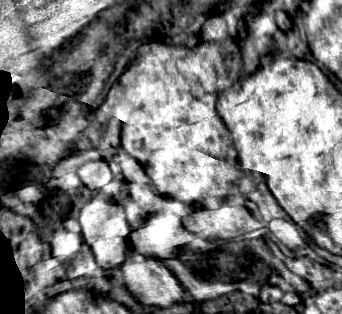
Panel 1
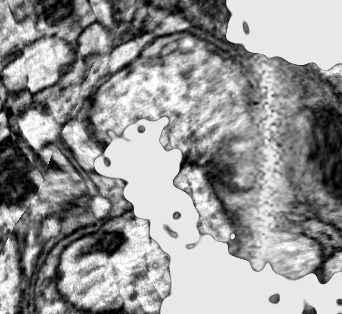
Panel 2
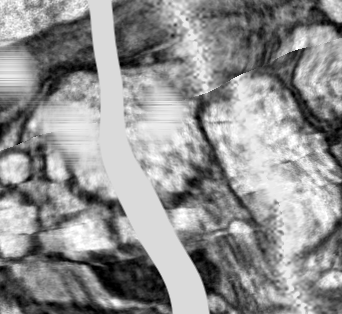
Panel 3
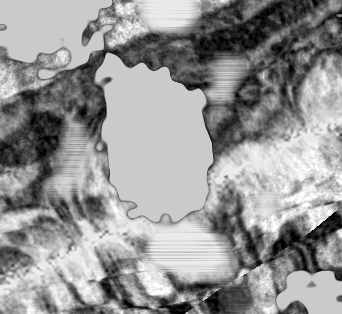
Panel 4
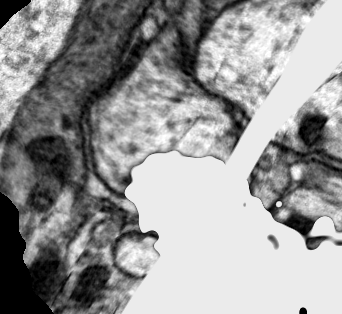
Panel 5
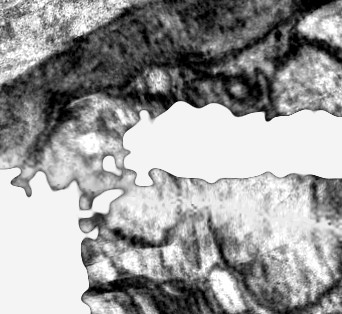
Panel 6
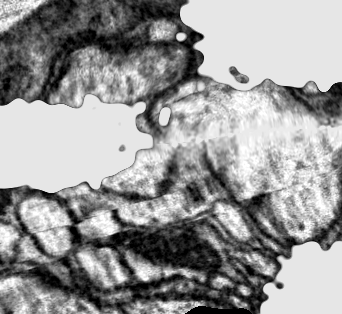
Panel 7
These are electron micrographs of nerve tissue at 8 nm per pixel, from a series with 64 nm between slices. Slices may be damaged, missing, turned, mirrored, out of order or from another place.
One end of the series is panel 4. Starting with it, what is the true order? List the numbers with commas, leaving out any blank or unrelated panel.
4, 5, 2, 3, 1, 7, 6

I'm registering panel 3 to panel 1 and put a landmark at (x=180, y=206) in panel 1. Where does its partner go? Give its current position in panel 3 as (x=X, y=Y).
(x=98, y=209)

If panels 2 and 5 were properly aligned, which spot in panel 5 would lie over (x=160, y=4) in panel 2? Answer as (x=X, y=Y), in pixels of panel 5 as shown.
(x=86, y=206)

